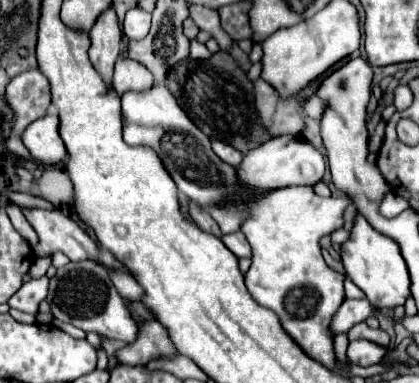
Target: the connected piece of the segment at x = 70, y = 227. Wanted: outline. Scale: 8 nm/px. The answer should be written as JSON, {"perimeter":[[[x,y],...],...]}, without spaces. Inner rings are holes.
{"perimeter":[[[23,208],[23,214],[27,218],[27,222],[31,224],[31,228],[37,232],[39,236],[39,244],[33,248],[35,250],[35,256],[43,258],[43,256],[53,256],[55,252],[63,252],[69,260],[73,262],[79,262],[79,260],[85,260],[85,258],[95,258],[97,262],[101,262],[105,268],[119,268],[119,270],[125,270],[123,264],[119,264],[111,252],[105,252],[103,248],[97,246],[97,242],[93,240],[93,236],[83,228],[79,226],[79,222],[71,220],[69,216],[65,216],[61,210],[39,210],[39,208]]]}

